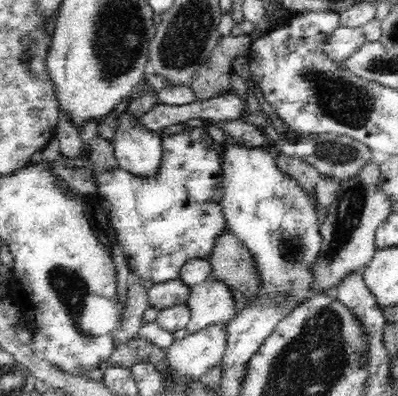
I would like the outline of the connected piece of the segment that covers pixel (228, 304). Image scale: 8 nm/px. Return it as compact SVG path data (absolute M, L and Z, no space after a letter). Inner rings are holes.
M213 276L190 288L186 304L190 308L190 322L186 325L188 334L196 334L214 325L228 327L240 308L231 287Z

